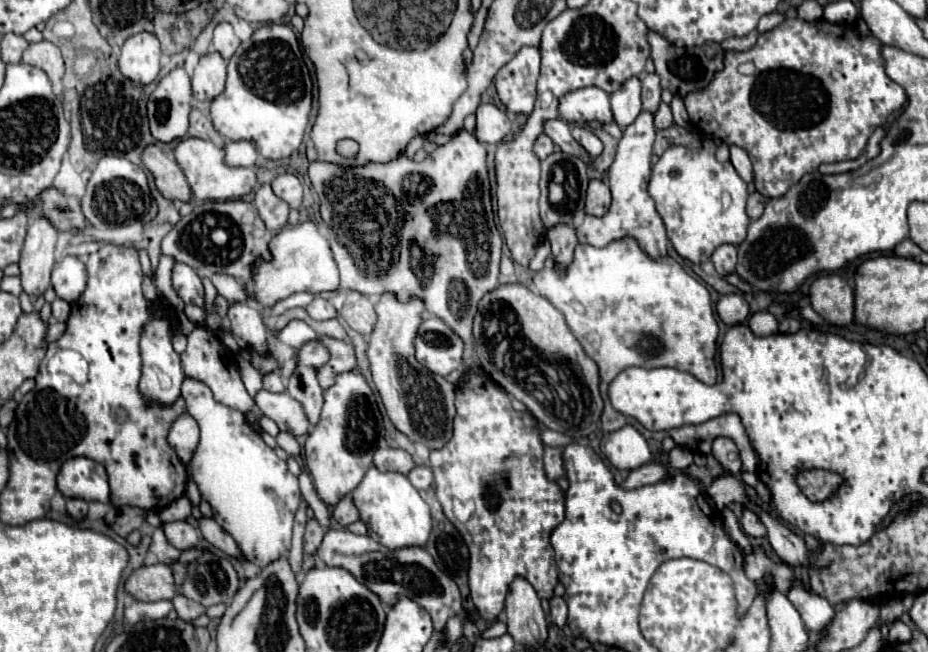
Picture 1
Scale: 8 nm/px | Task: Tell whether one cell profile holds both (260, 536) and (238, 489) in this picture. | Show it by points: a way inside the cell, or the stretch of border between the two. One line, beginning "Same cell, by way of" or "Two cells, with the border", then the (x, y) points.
Same cell, by way of (254, 511)

